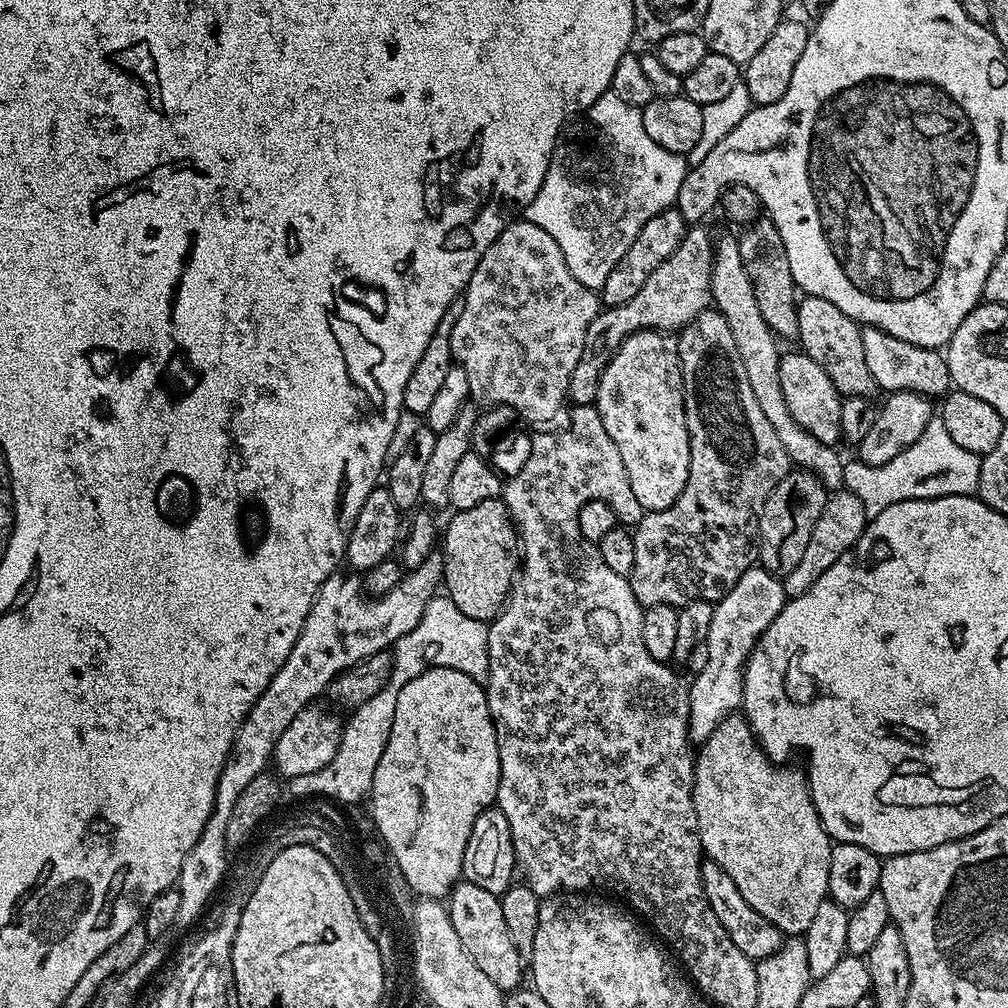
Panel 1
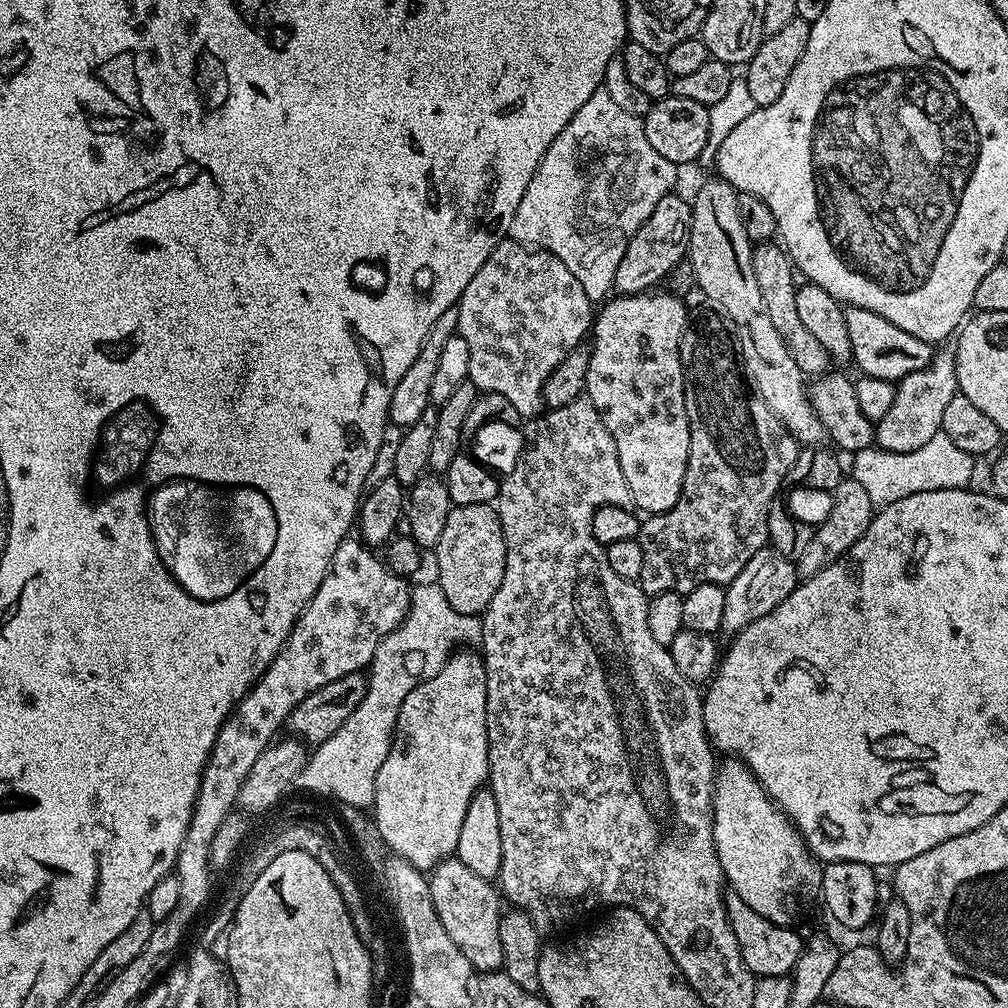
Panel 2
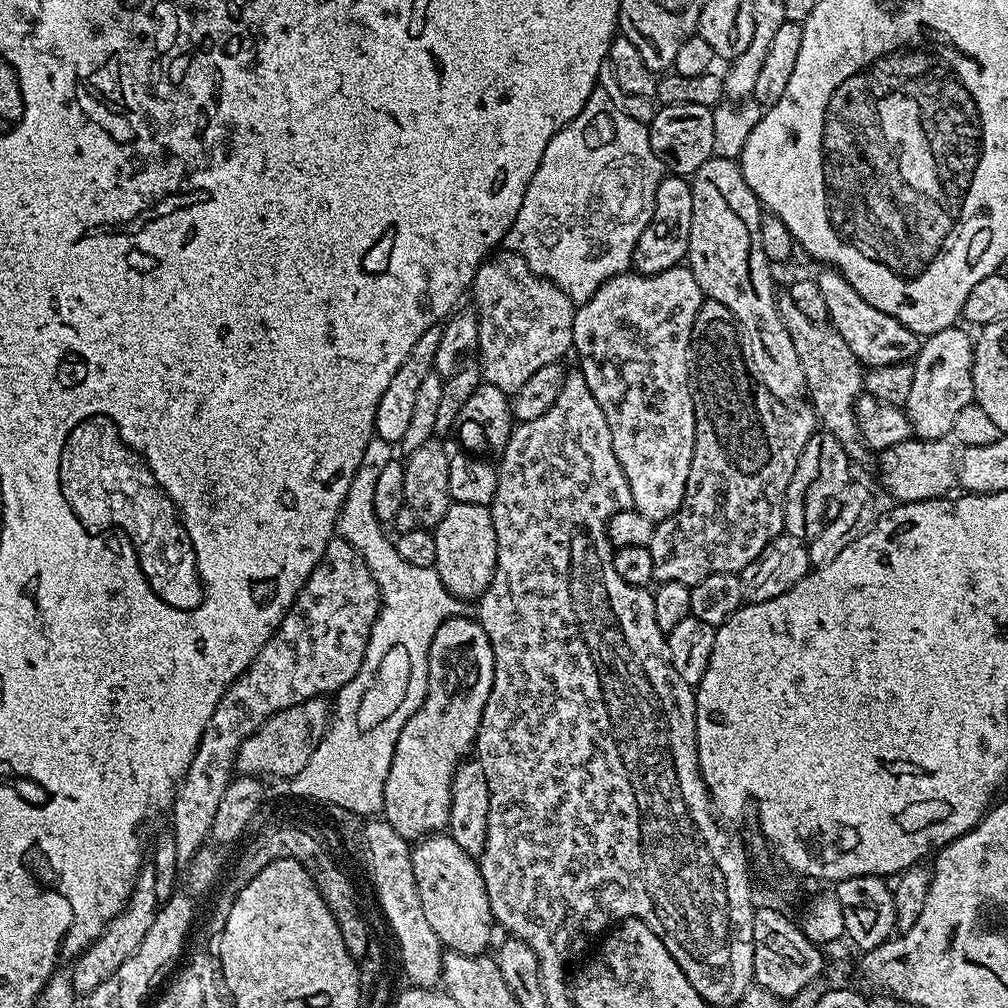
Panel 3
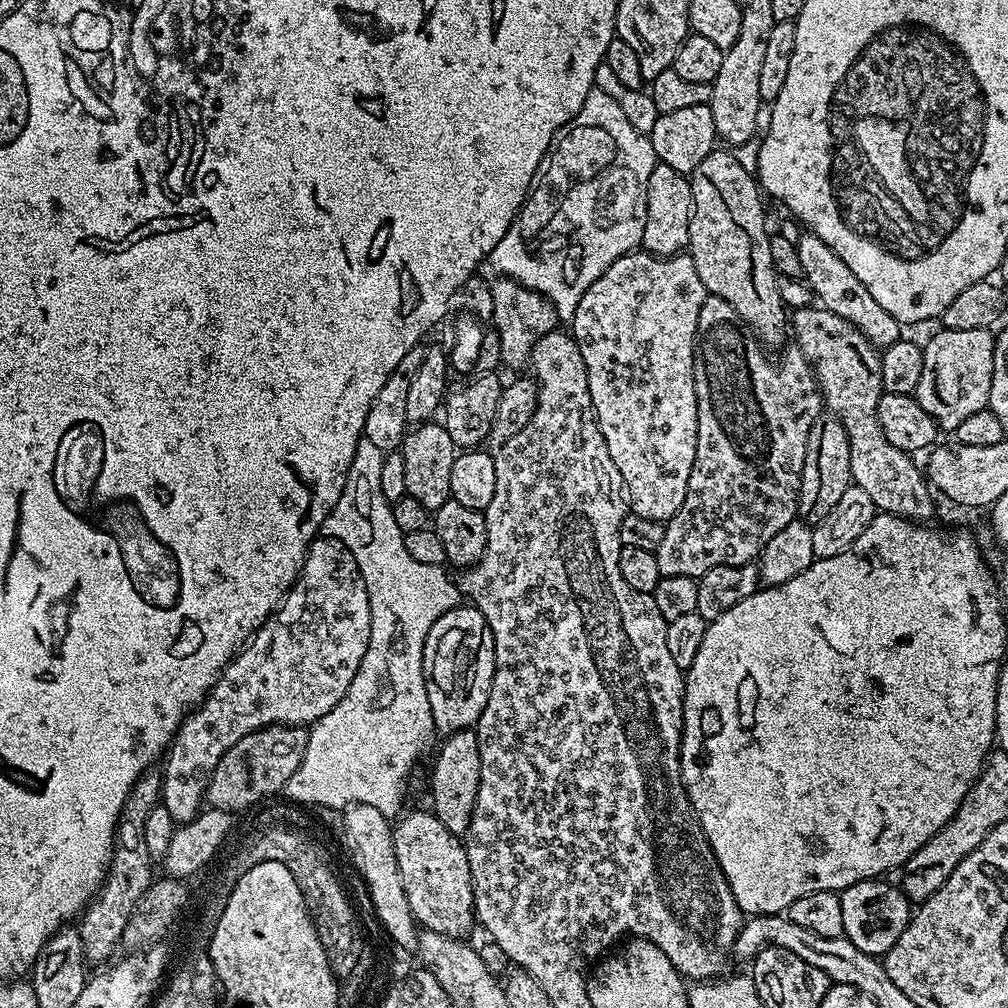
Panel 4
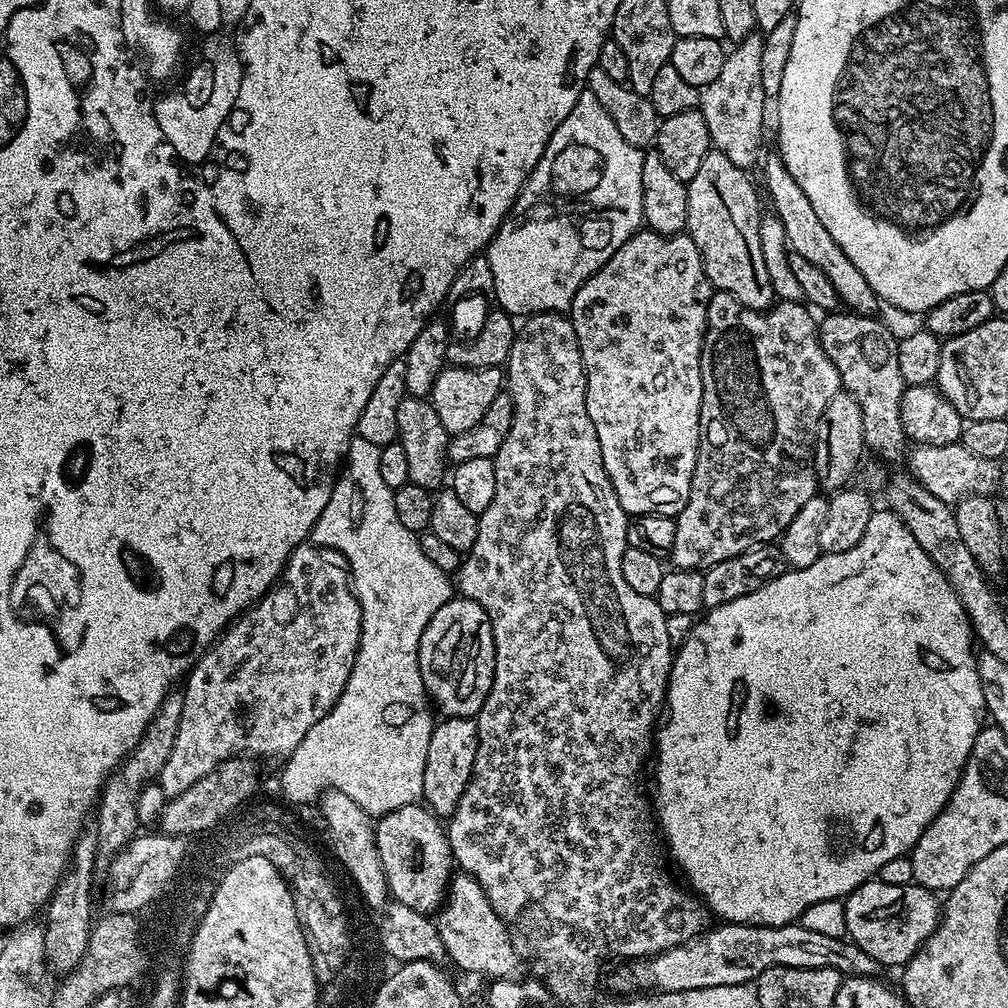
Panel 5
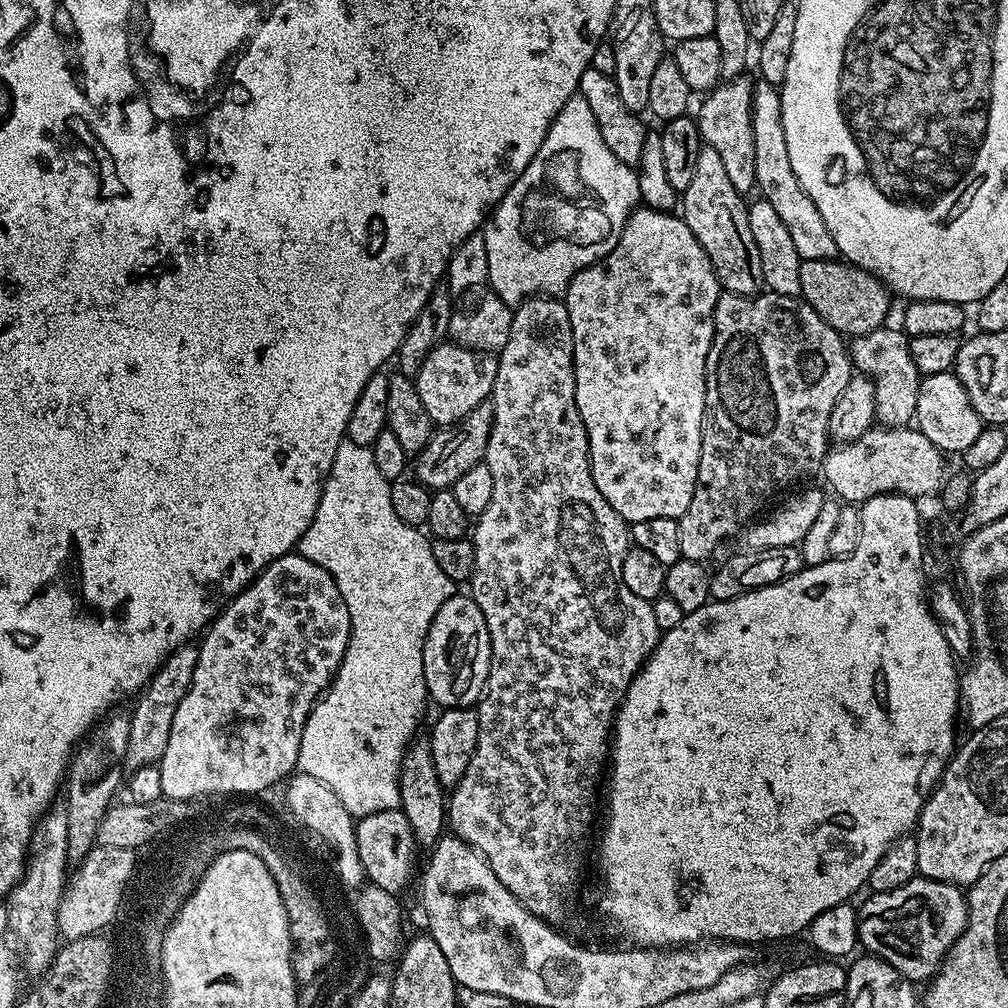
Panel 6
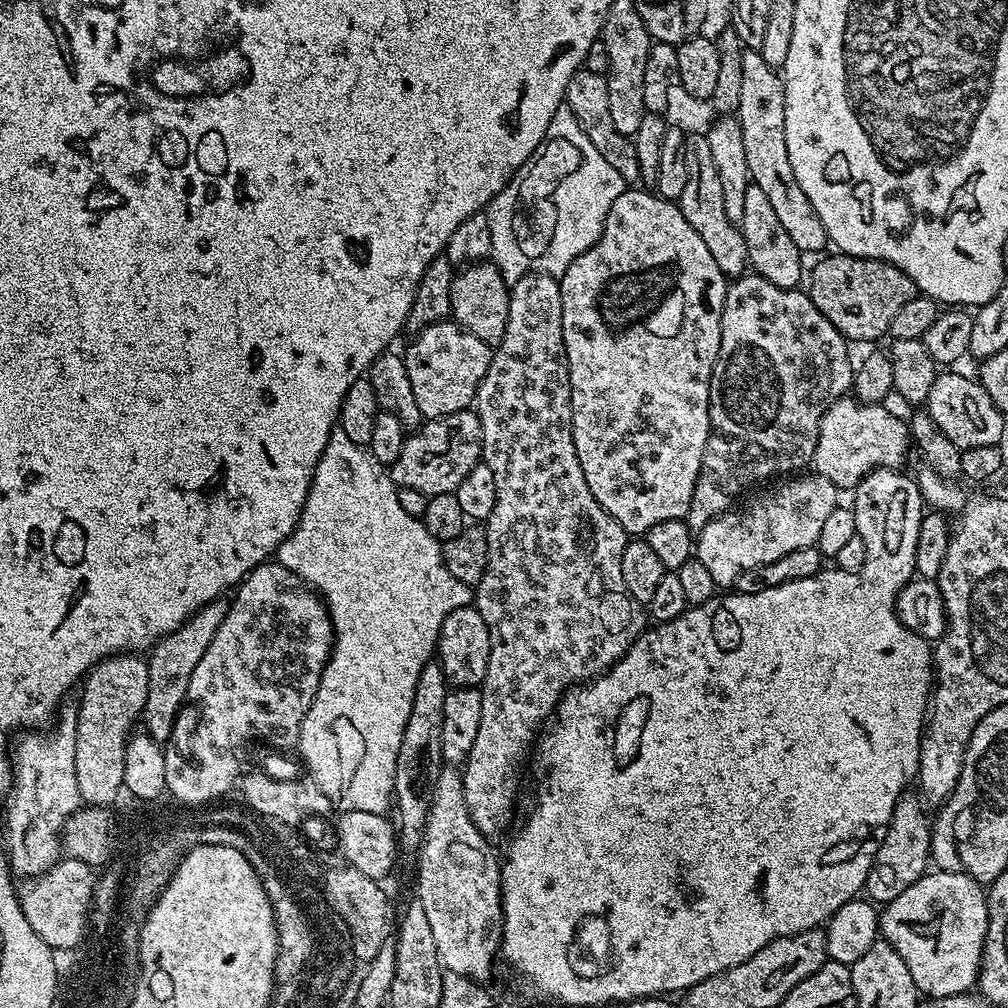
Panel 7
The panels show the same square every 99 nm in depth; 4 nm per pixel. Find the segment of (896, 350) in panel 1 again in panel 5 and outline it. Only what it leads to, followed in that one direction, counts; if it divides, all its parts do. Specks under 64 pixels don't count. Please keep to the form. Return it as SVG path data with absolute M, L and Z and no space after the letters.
M772 154L766 158L764 156L762 164L763 162L764 188L768 191L769 202L772 203L771 211L782 222L782 226L786 230L789 249L802 254L802 258L814 262L814 266L818 266L818 270L822 270L822 274L826 274L826 278L830 278L830 286L834 286L840 304L845 309L862 316L873 315L877 311L875 308L876 304L878 305L878 297L874 294L870 282L866 282L866 278L862 278L862 270L858 270L858 266L854 266L854 262L850 262L850 258L846 258L846 254L842 254L842 246L838 246L838 242L834 242L834 238L830 238L830 230L826 230L826 226L822 226L818 214L814 211L814 206L810 206L810 198L806 198L806 194L798 186L798 182L794 182L794 178L786 170L782 158L778 154Z

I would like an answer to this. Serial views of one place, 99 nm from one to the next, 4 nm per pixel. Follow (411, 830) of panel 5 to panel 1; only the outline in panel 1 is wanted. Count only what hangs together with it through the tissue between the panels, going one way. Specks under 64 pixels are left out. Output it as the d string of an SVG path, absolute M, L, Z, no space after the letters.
M462 880L449 893L448 909L451 924L461 939L462 946L477 963L478 968L485 972L486 978L490 978L490 982L494 982L494 986L498 986L505 994L517 991L523 985L520 983L523 980L525 983L526 980L525 973L524 976L522 974L524 958L514 946L514 942L510 941L499 897L490 894L482 887Z

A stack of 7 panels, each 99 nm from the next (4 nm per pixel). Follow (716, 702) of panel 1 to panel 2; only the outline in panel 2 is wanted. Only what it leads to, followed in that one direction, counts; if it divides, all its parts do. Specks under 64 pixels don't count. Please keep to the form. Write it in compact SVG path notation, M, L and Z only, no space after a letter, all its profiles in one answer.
M765 546L742 566L742 574L734 578L726 588L726 611L722 614L720 632L735 634L741 632L750 622L770 614L788 595L794 591L798 583L795 563L789 557L776 551L771 546Z

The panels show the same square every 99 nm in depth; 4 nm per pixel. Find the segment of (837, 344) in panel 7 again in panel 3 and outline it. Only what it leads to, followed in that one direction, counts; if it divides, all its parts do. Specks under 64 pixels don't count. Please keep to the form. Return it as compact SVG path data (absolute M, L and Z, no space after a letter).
M705 299L694 318L694 326L690 334L690 346L688 347L688 387L692 390L696 433L694 434L694 454L690 462L690 474L686 478L686 494L682 498L682 506L678 506L676 513L657 523L654 534L648 543L648 549L650 550L650 558L654 558L653 581L660 584L682 582L691 586L702 582L702 578L706 578L715 572L735 572L739 574L746 566L750 566L750 562L754 562L754 558L758 558L758 554L762 554L762 550L775 536L781 535L785 531L784 499L786 498L786 490L790 486L790 478L794 478L794 466L798 466L798 458L802 454L806 442L812 436L812 433L817 431L818 421L811 407L804 406L804 408L795 412L792 409L795 407L776 400L774 394L770 394L770 390L758 387L757 381L749 369L748 361L744 359L740 349L740 330L734 314L730 314L730 310L726 310L726 306L722 306L722 302L717 300Z

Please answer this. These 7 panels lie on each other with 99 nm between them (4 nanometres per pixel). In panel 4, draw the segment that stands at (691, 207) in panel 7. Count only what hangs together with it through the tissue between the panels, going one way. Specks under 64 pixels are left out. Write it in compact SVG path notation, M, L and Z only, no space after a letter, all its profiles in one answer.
M714 150L706 154L706 158L702 158L702 162L698 162L698 166L690 174L692 217L687 251L694 262L694 270L698 270L698 278L702 278L705 293L730 302L730 306L738 310L741 318L755 332L761 345L780 350L786 344L786 306L778 294L778 273L770 258L770 232L764 229L764 204L760 201L762 189L757 177L749 169L749 173L744 169L745 161L740 160L735 151L720 151Z

